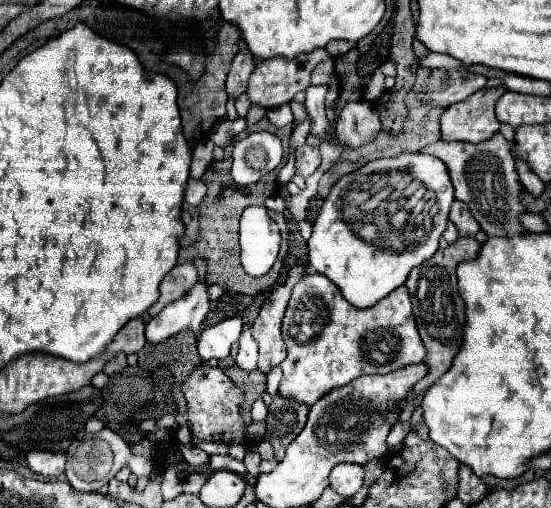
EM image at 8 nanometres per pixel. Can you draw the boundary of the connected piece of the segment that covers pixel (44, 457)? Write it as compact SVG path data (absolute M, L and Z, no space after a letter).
M30 451L26 455L26 461L30 471L42 477L58 477L60 473L64 473L66 467L66 455L52 451Z

